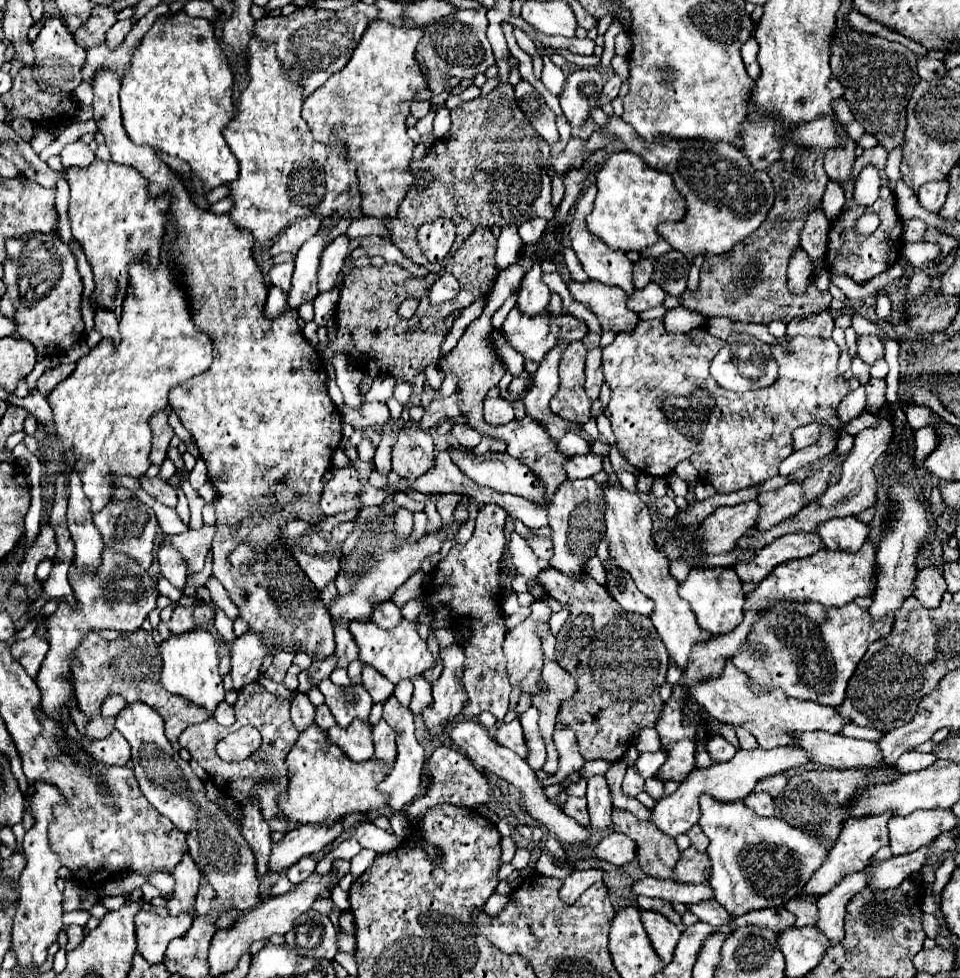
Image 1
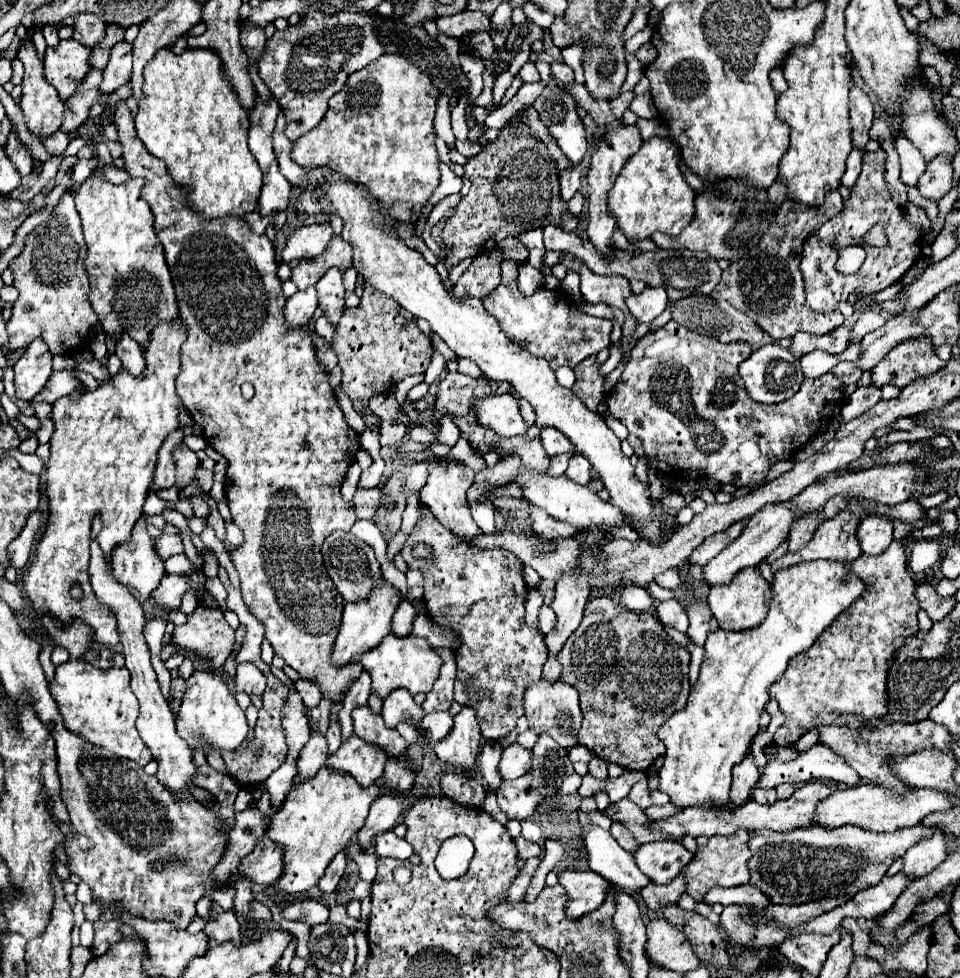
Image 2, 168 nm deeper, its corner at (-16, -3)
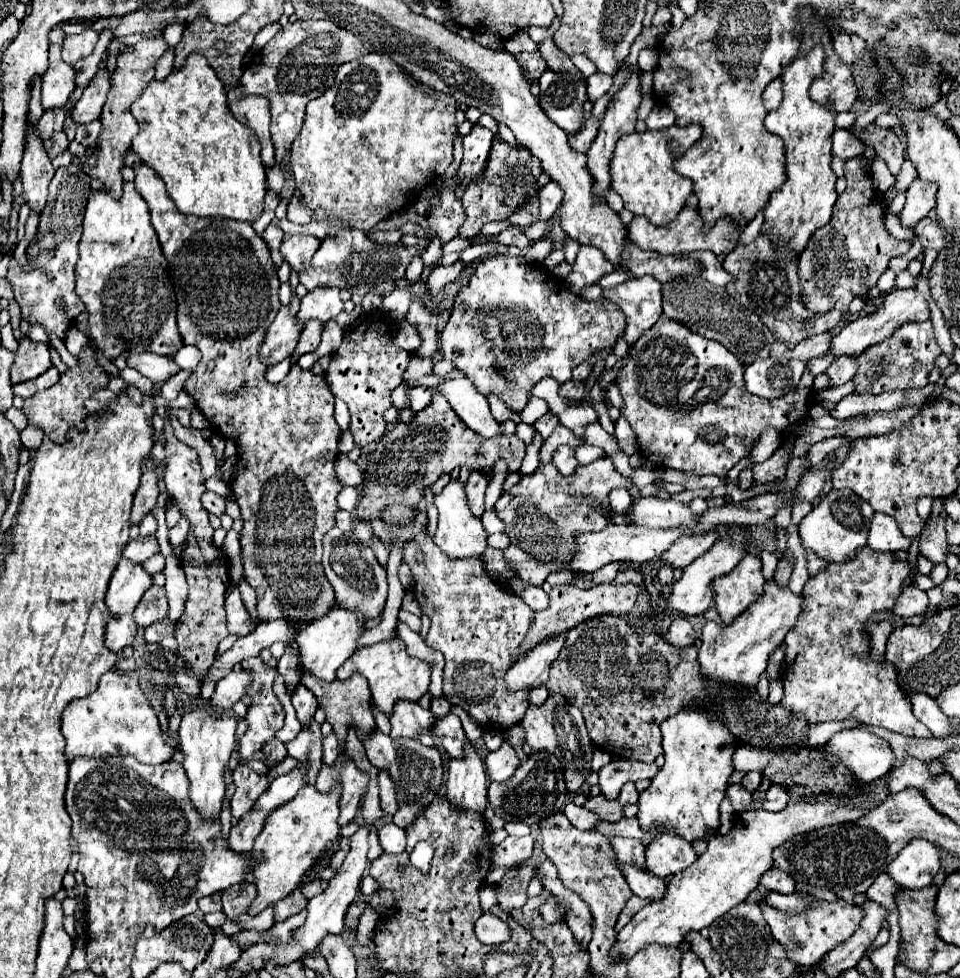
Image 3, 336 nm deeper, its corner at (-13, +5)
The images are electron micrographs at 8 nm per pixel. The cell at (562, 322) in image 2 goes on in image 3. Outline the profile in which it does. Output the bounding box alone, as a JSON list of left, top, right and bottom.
[441,255,625,413]

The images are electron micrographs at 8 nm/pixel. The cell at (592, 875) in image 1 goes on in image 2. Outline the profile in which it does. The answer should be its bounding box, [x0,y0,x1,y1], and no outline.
[558,871,610,919]

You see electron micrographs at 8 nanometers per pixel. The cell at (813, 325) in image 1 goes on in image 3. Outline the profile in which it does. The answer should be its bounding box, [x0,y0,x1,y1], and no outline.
[771,333,829,361]

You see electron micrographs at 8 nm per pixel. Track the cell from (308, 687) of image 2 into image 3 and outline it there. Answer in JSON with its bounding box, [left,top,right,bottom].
[293,685,317,727]

